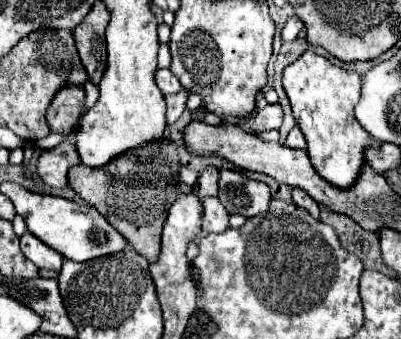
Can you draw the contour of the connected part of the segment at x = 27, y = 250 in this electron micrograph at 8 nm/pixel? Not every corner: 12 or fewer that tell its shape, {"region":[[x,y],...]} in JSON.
{"region":[[29,231],[21,235],[21,251],[39,269],[59,271],[61,253],[49,249]]}

